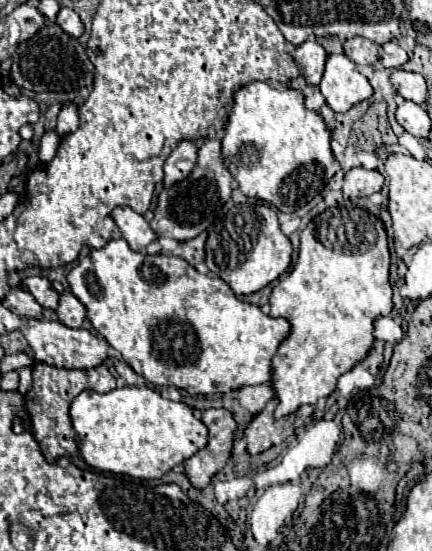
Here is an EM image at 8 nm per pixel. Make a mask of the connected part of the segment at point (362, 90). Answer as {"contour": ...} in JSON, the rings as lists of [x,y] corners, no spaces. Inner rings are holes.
{"contour":[[[344,53],[328,57],[320,91],[326,103],[340,113],[348,111],[350,107],[358,105],[374,93],[368,79],[350,59],[346,59]]]}

